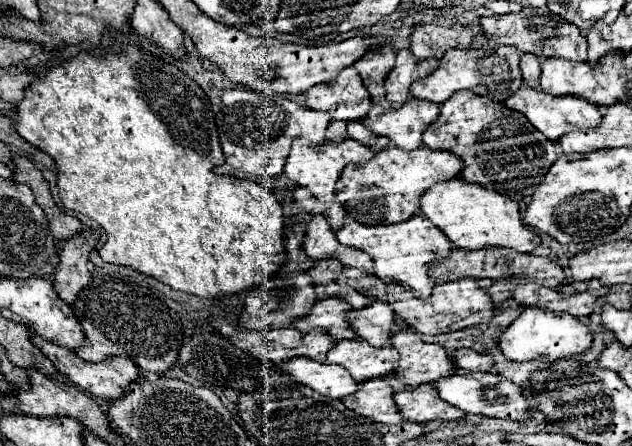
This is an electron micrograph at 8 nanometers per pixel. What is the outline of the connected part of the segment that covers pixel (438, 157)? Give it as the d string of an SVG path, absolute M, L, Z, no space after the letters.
M390 146L378 150L370 162L362 164L362 168L366 168L366 176L370 176L370 184L374 184L378 192L382 192L382 212L386 212L386 220L402 222L408 220L410 216L420 214L422 192L430 190L434 184L442 180L458 178L458 174L464 170L464 162L450 152L430 150L426 146L414 152L406 152L396 146Z

